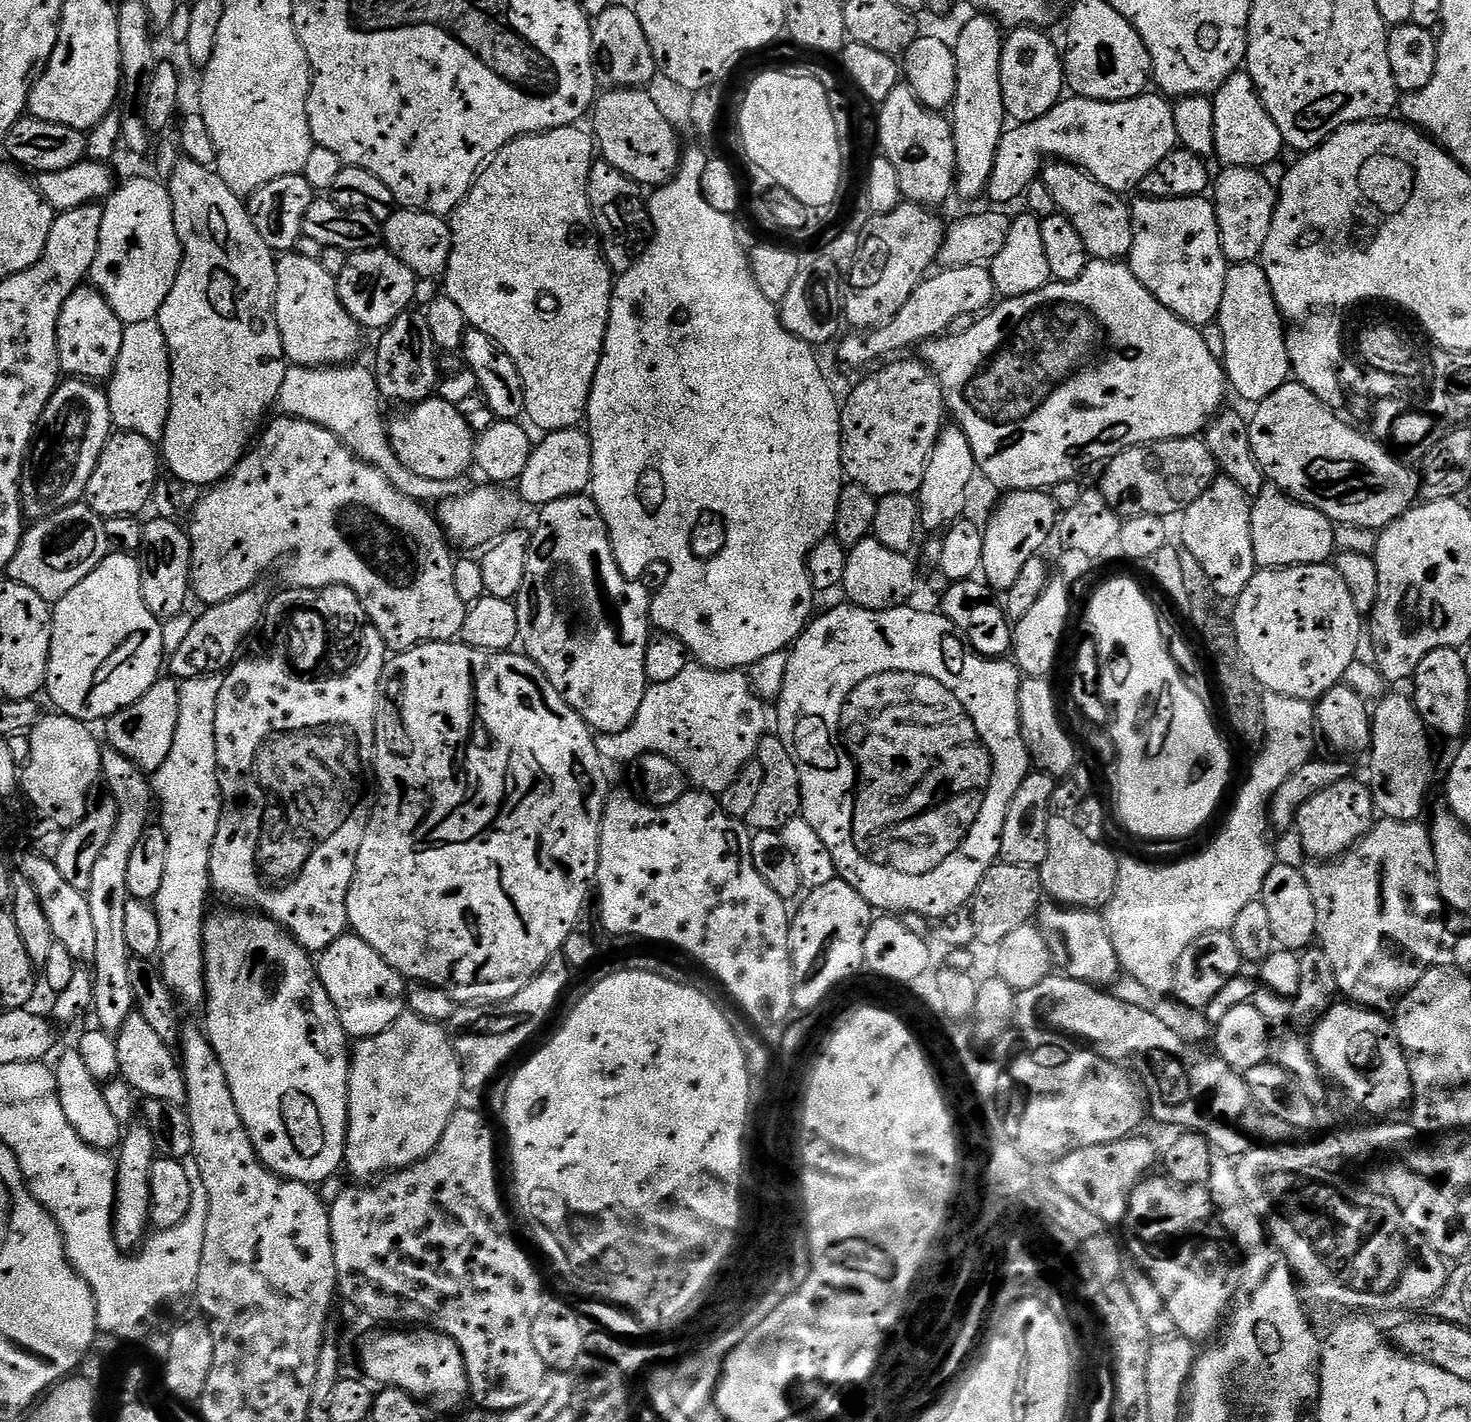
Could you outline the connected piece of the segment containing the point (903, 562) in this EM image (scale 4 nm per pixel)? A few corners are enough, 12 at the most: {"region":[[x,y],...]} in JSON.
{"region":[[875,538],[848,548],[842,592],[881,612],[909,603],[911,555]]}

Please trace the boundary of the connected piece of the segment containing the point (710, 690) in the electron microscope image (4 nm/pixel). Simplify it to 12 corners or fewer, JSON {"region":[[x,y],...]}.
{"region":[[689,662],[599,733],[604,761],[648,752],[721,794],[770,728],[743,671]]}

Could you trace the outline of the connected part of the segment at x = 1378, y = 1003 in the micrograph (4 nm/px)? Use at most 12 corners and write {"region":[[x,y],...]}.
{"region":[[1432,833],[1308,862],[1339,995],[1395,1005],[1446,933]]}

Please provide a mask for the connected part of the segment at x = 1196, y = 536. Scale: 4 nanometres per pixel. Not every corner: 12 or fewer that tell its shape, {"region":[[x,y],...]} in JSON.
{"region":[[1220,474],[1184,509],[1183,551],[1235,601],[1258,571],[1250,497]]}

